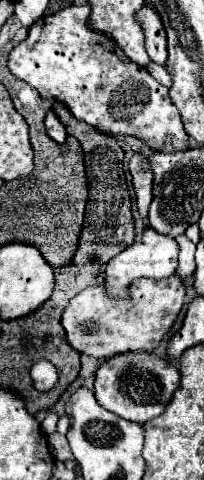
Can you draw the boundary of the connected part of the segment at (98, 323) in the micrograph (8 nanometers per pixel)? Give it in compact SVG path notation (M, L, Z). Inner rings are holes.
M177 275L159 281L133 281L131 301L107 301L103 283L75 295L63 311L61 325L67 335L67 343L95 359L121 355L127 351L151 351L159 345L161 337L169 331L177 319L185 299L185 287Z

